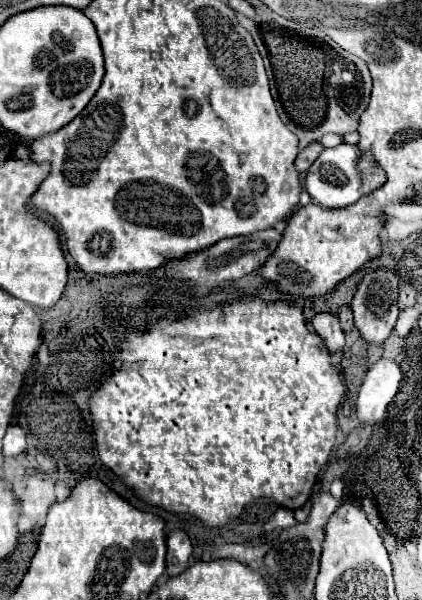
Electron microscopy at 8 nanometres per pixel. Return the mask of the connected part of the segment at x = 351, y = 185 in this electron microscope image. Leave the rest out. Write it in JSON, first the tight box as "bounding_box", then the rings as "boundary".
{"bounding_box":[305,143,385,209],"boundary":[[[341,143],[333,149],[323,149],[317,161],[307,171],[305,189],[311,195],[311,199],[321,207],[337,209],[337,207],[353,205],[365,193],[371,193],[385,183],[385,173],[373,163],[375,163],[373,157],[369,157],[369,153],[359,153],[355,145]]]}

